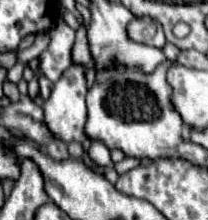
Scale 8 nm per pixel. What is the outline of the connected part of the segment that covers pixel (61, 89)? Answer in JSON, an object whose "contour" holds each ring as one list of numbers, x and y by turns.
{"contour":[[72,65,62,75,62,79,54,83,50,99,42,105,44,107,44,123,50,131,50,135,54,139,64,141,64,143,78,141,84,147,84,151,88,151,88,147,90,147,90,139,84,133,84,125,86,125,86,91,88,91,88,87,86,87,84,69,80,65]]}

